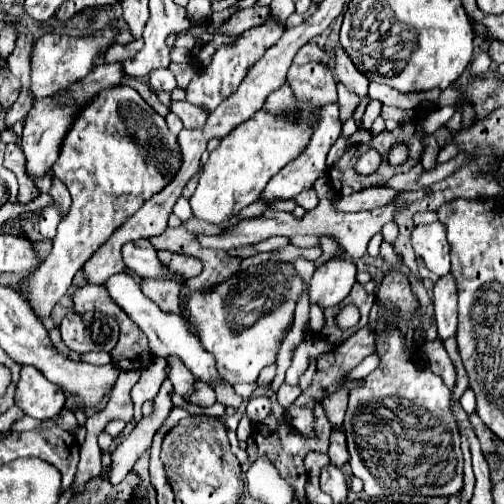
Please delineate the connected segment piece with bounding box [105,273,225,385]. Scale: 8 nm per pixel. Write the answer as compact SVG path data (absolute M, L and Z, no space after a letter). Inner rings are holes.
M119 273L119 275L113 275L107 279L105 283L109 295L113 297L113 301L139 325L139 329L147 335L149 339L149 347L151 347L151 353L155 357L179 357L185 367L197 377L197 379L203 379L203 383L225 383L225 379L221 379L219 371L215 371L215 359L209 351L203 349L203 345L199 343L199 337L189 329L187 323L183 323L183 317L181 315L175 315L175 313L167 313L163 311L161 307L157 307L157 303L153 303L147 295L143 295L139 283L127 275L127 273Z

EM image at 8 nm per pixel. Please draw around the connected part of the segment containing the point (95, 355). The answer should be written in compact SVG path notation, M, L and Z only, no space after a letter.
M88 352L81 355L81 359L84 362L88 362L94 365L106 365L111 362L111 356L107 352Z

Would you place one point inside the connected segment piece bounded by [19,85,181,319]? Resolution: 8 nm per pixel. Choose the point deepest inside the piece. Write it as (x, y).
(118, 153)

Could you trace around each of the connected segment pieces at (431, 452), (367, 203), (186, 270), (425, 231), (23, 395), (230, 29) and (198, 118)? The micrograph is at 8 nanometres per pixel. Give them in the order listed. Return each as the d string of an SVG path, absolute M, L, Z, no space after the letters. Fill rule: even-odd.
M387 329L377 337L377 353L381 357L379 369L365 377L365 387L353 387L349 393L349 407L345 415L345 435L349 445L349 463L353 473L363 479L363 491L369 497L399 493L407 495L445 495L461 491L463 487L463 453L457 423L449 411L451 391L443 379L435 375L419 357L417 347L411 353L403 349L403 335L397 329Z
M369 187L369 189L355 193L355 195L337 199L333 203L333 207L337 207L337 211L365 211L365 209L375 209L375 207L387 205L395 195L397 195L395 189Z
M157 251L159 259L163 259L163 263L173 271L173 273L181 273L183 277L195 277L199 275L199 271L203 271L203 263L199 263L199 259L191 257L191 255L179 255L179 253L171 253L171 251Z
M429 223L429 225L417 225L411 233L411 243L415 249L415 255L423 257L427 269L437 273L439 277L447 275L451 271L451 247L447 247L447 235L443 229L443 223Z
M23 367L15 403L25 411L25 415L45 421L63 409L65 393L59 385L41 375L41 371L35 371L35 367Z
M249 7L243 9L239 13L235 13L231 19L227 19L227 23L223 23L223 35L231 37L231 35L241 35L243 31L261 25L265 19L269 17L269 7Z
M173 101L171 111L183 121L185 129L199 129L207 121L207 113L201 107L187 101Z

